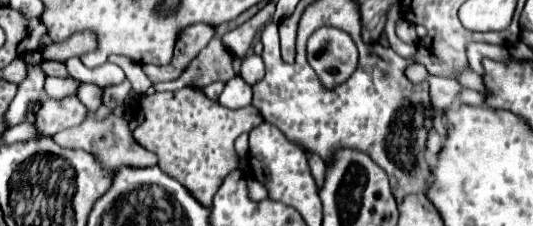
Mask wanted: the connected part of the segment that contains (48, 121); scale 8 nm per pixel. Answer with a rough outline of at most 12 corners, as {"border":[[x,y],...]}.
{"border":[[76,96],[46,98],[34,126],[38,138],[78,126],[86,108]]}

